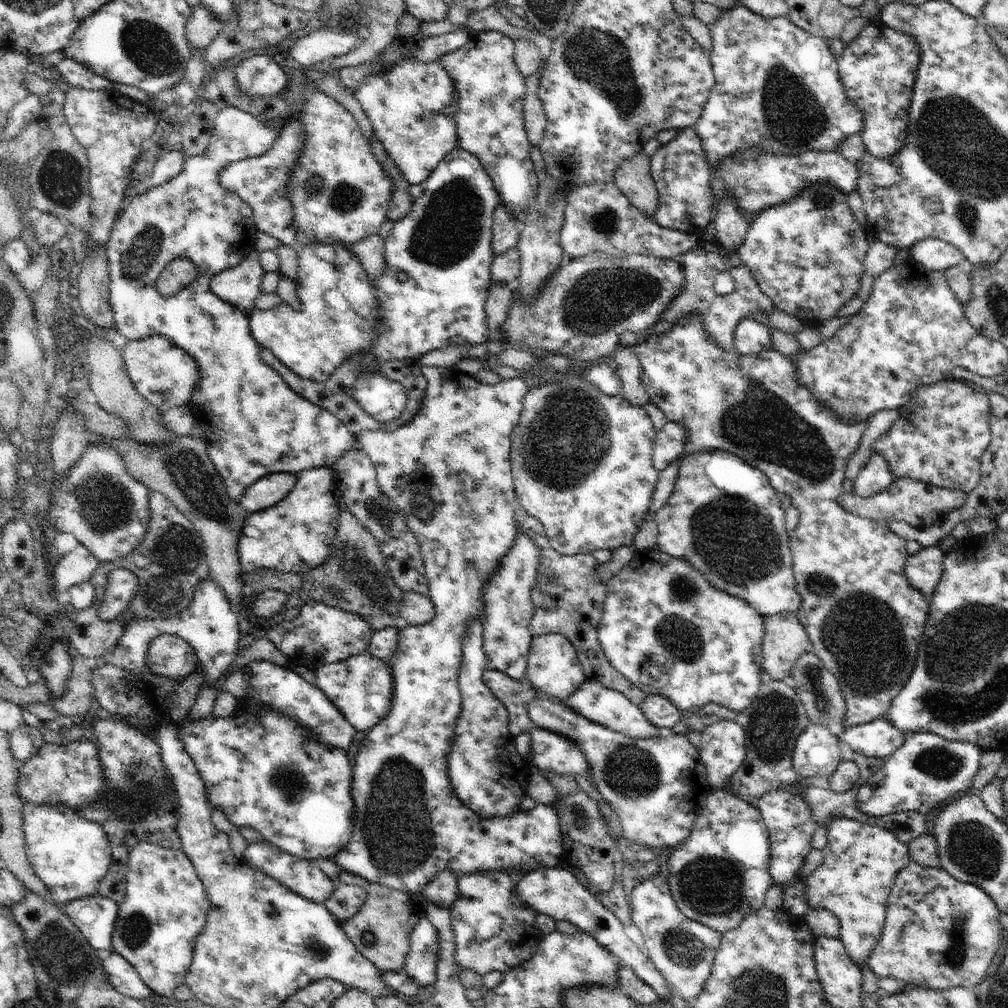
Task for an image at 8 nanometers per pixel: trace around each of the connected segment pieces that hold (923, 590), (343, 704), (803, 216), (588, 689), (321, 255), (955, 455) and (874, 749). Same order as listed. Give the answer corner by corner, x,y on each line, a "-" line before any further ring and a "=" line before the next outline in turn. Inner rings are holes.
923,547
918,553
910,555
904,564
908,584
929,602
944,574
944,558
941,547
=
364,651
358,656
352,656
348,660
329,664
317,668
314,672
316,677
315,684
320,687
320,690
328,697
332,704
336,705
338,712
354,726
356,730
372,730
380,720
384,720
390,712
392,702
392,692
394,692
394,678
392,678
390,663
384,662
375,656
370,656
370,653
=
818,182
818,184
814,184
814,186
806,188
806,190
802,190
800,196
794,198
792,202
788,202
788,204
778,204
778,206
774,206
774,208
768,208
768,210
764,210
764,212
760,212
758,218
756,218
752,224
749,224
746,236
744,236
744,242
742,242
742,246
736,250
736,254
740,256
740,262
750,268
750,272
752,272
754,280
758,282
760,290
772,300
772,304
774,304
776,308
780,308
780,310
784,310
786,314
798,318
804,327
819,329
823,323
836,317
838,310
840,310
842,306
846,306
846,304
860,292
860,288
862,288
862,274
864,274
864,257
868,250
870,250
871,245
869,243
868,233
869,229
865,229
862,224
858,222
858,219
854,218
850,206
848,206
848,195
844,194
844,192
840,192
840,190
836,190
836,186
832,186
830,182
=
586,680
582,682
582,686
570,694
566,700
560,700
560,704
568,706
570,710
578,712
580,716
588,718
590,722
596,722
612,732
625,734
628,738
636,738
644,740
644,738
654,738
654,736
662,736
666,733
666,730
661,730
659,727
650,724
644,714
642,714
642,709
640,706
632,704
631,700
628,700
620,691
614,690
612,688
606,688
603,684
596,680
=
332,242
332,244
306,244
296,246
298,253
298,278
296,297
300,302
300,310
281,302
272,310
260,310
253,308
249,311
249,325
251,335
258,344
270,350
282,364
293,370
298,376
313,381
325,381
346,360
361,354
368,354
374,340
374,328
378,320
382,318
382,312
378,312
376,302
376,288
374,277
370,276
356,254
348,250
344,242
=
952,376
932,386
920,386
916,394
912,394
912,398
898,409
899,416
892,428
872,444
872,453
882,454
888,460
890,472
896,476
896,479
908,477
930,486
971,493
980,482
981,458
992,440
990,394
965,380
=
878,719
870,724
861,724
860,726
852,726
840,732
839,742
848,750
854,750
870,758
890,758
890,754
894,754
912,734
902,732
898,728
894,728
888,720

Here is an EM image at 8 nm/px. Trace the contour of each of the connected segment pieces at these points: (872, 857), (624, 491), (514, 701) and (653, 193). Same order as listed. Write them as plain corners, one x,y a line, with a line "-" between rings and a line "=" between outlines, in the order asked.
834,818
828,824
828,844
821,851
823,864
806,879
806,902
810,909
824,908
839,918
839,939
846,954
858,968
868,966
885,925
887,900
894,880
911,861
908,846
880,826
=
577,368
578,376
569,376
562,378
558,382
545,382
541,386
536,386
528,391
522,404
522,416
518,424
511,432
510,462
511,474
513,476
513,486
517,494
518,503
524,508
530,517
540,520
544,524
545,535
548,537
549,546
556,552
563,555
575,555
578,553
590,554
594,550
607,548
616,550
620,546
630,546
634,542
634,537
640,528
644,526
646,514
650,510
650,500
654,494
658,476
660,472
652,464
652,455
654,452
654,440
658,434
656,428
650,420
650,416
643,407
632,406
628,404
620,394
616,396
606,396
588,380
584,380
583,368
=
489,665
483,672
483,678
490,692
504,704
509,712
508,730
511,735
517,737
519,734
528,733
533,727
532,720
528,716
528,704
534,698
538,698
538,690
528,682
528,678
518,682
=
643,151
634,154
616,168
613,181
632,206
653,217
658,210
658,191
651,175
650,161

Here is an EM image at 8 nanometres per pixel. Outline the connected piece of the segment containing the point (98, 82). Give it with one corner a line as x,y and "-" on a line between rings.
64,57
60,64
57,64
60,77
71,84
74,88
86,89
89,91
108,90
113,88
113,83
104,77
94,74
92,70
84,68
82,64

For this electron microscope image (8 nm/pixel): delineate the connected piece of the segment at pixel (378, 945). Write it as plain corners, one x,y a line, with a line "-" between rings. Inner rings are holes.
369,882
363,885
368,892
360,912
339,924
356,950
381,970
397,971
403,968
411,948
411,934
420,919
425,916
424,906
416,904
412,895

